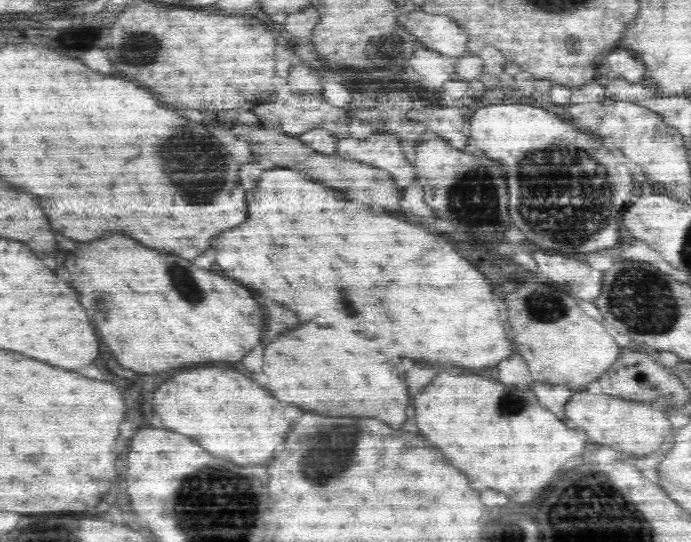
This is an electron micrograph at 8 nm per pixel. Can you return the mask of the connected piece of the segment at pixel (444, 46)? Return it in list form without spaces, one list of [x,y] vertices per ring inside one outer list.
[[[419,11],[398,14],[396,24],[404,26],[410,36],[418,40],[421,48],[438,52],[447,57],[459,57],[466,53],[466,36],[444,16],[432,16]]]

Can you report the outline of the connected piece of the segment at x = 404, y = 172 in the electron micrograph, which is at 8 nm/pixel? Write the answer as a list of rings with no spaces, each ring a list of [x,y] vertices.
[[[372,136],[370,140],[342,138],[336,142],[336,155],[342,160],[354,160],[372,168],[384,170],[398,188],[408,188],[416,180],[416,170],[410,166],[392,136]]]

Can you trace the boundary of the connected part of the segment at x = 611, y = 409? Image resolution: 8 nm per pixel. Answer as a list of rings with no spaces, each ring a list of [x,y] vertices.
[[[586,391],[584,394],[574,394],[573,398],[565,408],[568,420],[598,446],[608,446],[622,454],[644,458],[662,448],[662,444],[674,436],[668,412],[606,394],[586,394]]]

